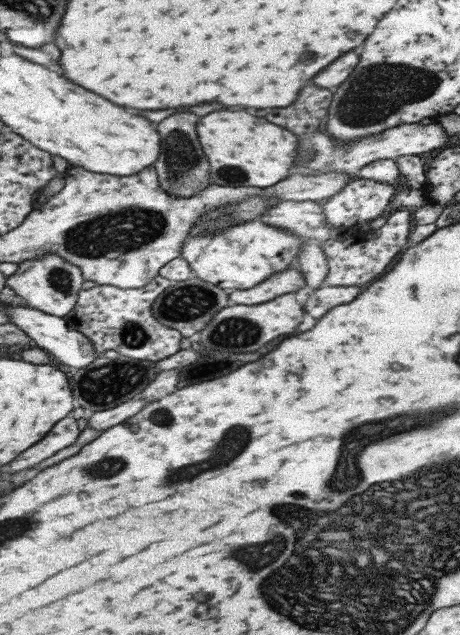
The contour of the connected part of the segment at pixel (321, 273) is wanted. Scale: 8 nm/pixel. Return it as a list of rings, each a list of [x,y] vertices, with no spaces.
[[[305,244],[298,256],[301,271],[307,279],[307,286],[321,288],[330,275],[329,262],[325,250],[315,244]]]

